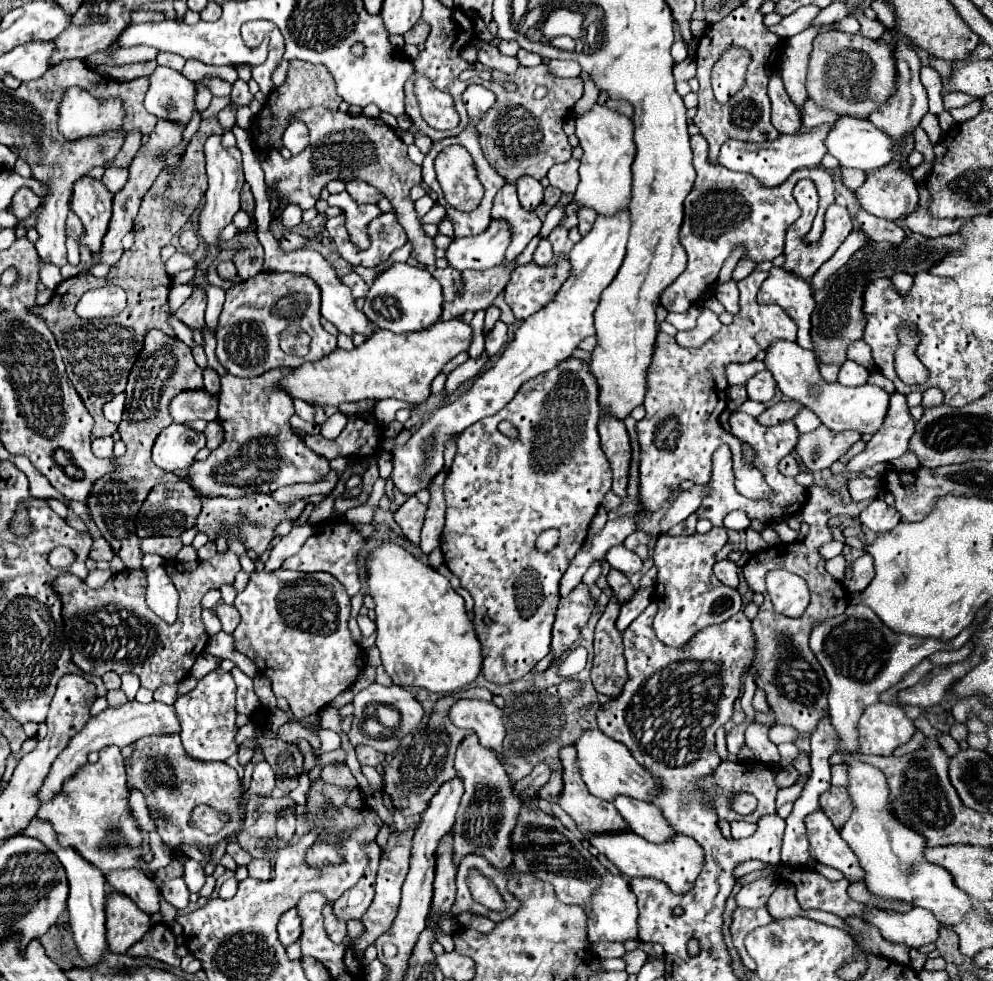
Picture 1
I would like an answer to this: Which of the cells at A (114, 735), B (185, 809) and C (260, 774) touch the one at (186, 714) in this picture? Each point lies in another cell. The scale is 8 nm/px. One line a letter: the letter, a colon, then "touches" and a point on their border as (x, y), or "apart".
A: touches (177, 718)
B: touches (193, 759)
C: apart

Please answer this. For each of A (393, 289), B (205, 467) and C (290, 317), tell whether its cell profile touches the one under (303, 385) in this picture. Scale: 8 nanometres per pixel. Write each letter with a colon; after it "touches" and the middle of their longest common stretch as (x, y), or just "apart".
A: touches (407, 332)
B: touches (282, 388)
C: touches (316, 360)

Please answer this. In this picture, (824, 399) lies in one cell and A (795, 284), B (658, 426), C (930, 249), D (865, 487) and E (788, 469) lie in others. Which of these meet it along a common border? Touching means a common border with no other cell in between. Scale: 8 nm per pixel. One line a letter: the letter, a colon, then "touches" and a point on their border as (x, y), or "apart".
A: touches (803, 347)
B: touches (779, 341)
C: touches (816, 356)
D: apart
E: apart

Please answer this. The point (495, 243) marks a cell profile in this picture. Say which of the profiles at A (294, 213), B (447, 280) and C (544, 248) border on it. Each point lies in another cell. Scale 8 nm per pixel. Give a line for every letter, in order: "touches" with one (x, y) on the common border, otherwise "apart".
A: apart
B: touches (454, 268)
C: apart

